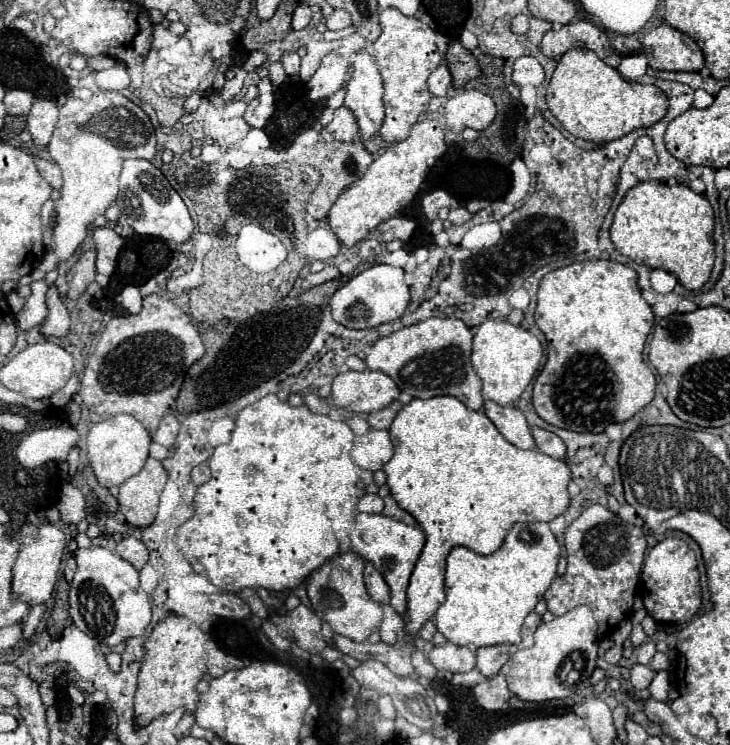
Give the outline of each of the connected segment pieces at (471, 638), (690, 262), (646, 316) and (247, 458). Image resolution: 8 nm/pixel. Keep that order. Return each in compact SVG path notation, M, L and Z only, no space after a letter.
M546 522L514 524L506 534L502 546L488 556L480 556L464 546L458 546L448 556L446 566L446 600L436 610L436 628L444 638L456 646L494 646L494 644L520 644L520 628L526 616L534 610L538 600L556 578L556 564L560 558L560 544L550 532Z
M640 182L636 184L618 206L614 214L614 222L610 226L610 236L616 250L638 264L646 264L650 268L662 268L680 278L684 288L698 292L708 282L714 266L714 210L704 194L696 194L688 184L668 186L664 182Z
M592 260L558 268L542 278L534 314L547 341L547 360L534 380L534 410L552 426L572 432L600 434L610 424L622 424L654 398L656 376L644 364L645 342L654 326L654 312L642 298L638 274L620 262Z
M268 394L268 396L260 398L258 402L246 406L236 418L236 430L232 432L232 440L228 444L216 446L216 450L208 462L210 470L212 470L212 480L202 484L196 492L196 498L194 498L196 516L192 520L188 520L184 526L180 526L180 532L176 536L180 550L190 560L200 560L206 568L210 582L224 588L226 592L237 594L244 588L257 590L258 586L262 586L270 592L294 589L294 586L298 586L304 576L308 576L312 570L322 566L328 558L332 558L338 552L340 542L332 530L332 520L334 520L334 516L340 514L340 504L344 504L348 500L360 500L366 494L366 484L360 478L360 470L356 468L356 464L352 464L352 455L350 455L352 446L354 446L354 432L348 426L348 422L332 420L330 416L324 416L324 414L314 414L306 404L290 406L288 402L278 400L274 394Z

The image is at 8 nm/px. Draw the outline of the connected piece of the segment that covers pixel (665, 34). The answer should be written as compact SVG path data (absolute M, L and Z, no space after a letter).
M662 24L642 38L644 54L652 70L700 72L704 68L704 54L700 46L680 30Z

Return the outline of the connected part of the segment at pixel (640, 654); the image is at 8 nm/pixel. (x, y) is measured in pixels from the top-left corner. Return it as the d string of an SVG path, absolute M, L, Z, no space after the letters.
M646 642L640 648L636 648L636 660L640 664L648 664L654 658L654 654L656 654L656 644L654 642Z

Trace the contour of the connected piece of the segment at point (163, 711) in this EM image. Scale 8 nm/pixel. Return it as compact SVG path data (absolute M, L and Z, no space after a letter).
M168 614L162 618L152 634L144 642L144 660L140 664L138 690L136 690L136 724L150 724L152 720L172 714L174 710L184 710L194 714L198 704L196 686L206 676L206 632L196 626L190 618L180 614Z

